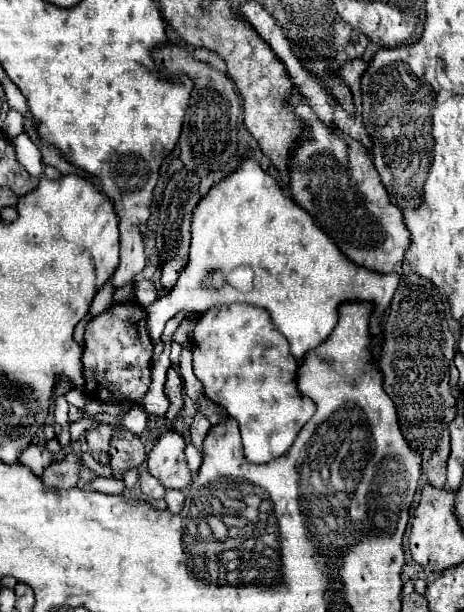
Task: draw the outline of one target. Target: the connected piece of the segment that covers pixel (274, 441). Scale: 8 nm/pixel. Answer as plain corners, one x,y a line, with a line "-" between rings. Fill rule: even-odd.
232,304
210,308
208,312
200,314
192,336
192,360
194,374
204,384
206,398
226,408
226,412
238,420
244,454
254,464
270,462
276,456
282,456
288,446
292,446
296,434
306,424
306,420
310,420
314,414
312,400
306,400
306,396
302,396
296,388
298,362
290,354
284,336
280,336
276,328
272,328
268,312
264,312
262,308
252,308
248,304

